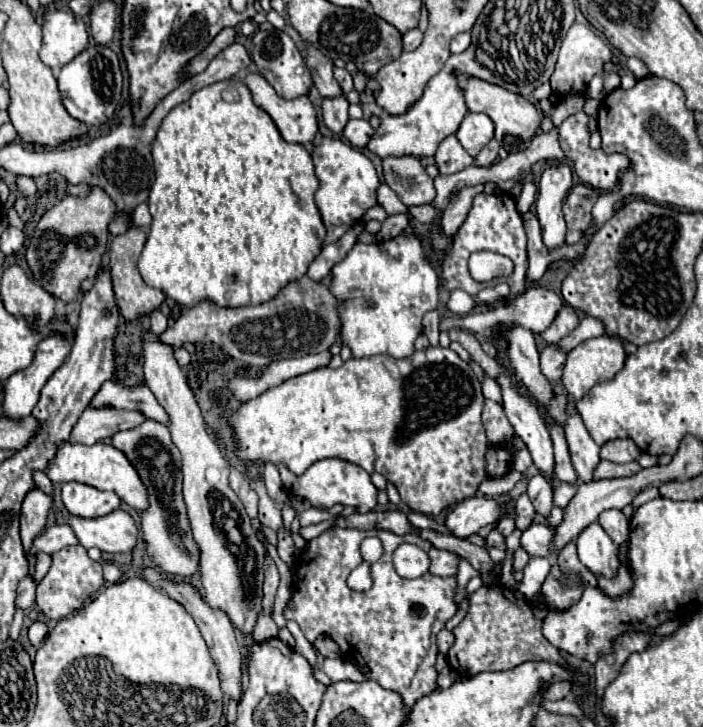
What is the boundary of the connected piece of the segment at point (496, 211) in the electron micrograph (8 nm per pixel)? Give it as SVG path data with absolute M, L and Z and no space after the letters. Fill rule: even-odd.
M490 193L490 195L476 195L472 201L472 209L468 211L466 221L462 223L462 227L458 229L458 233L454 235L452 243L450 243L450 255L444 255L442 261L442 287L446 291L454 291L454 289L462 289L466 291L470 297L476 297L484 287L496 287L498 283L508 283L510 287L510 295L506 297L506 305L512 303L512 299L524 291L526 287L526 271L528 271L528 257L526 257L526 231L522 225L522 217L516 209L516 201L512 195L508 193ZM474 251L496 251L502 253L506 257L510 257L514 261L514 273L506 279L492 279L488 283L478 283L472 279L472 275L468 273L468 259Z

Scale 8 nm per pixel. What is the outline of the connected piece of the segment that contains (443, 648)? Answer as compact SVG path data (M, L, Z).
M442 629L442 631L438 633L438 637L436 637L436 643L438 643L440 653L448 653L448 649L450 649L450 647L452 647L452 643L454 643L454 635L452 635L450 631Z

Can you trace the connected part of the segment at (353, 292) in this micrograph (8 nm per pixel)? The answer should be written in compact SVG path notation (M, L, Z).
M398 235L390 241L372 245L356 243L348 255L332 267L330 293L338 299L338 315L342 319L340 341L350 347L352 357L364 359L374 355L390 355L396 359L410 357L414 353L414 341L422 333L422 317L438 307L438 275L432 265L424 259L420 239L410 235Z

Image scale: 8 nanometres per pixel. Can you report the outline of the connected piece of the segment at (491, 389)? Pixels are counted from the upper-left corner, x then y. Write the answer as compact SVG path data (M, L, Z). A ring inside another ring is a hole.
M484 373L484 381L482 381L482 389L484 389L484 397L502 403L502 395L500 395L500 387L494 379L490 379L490 375Z

